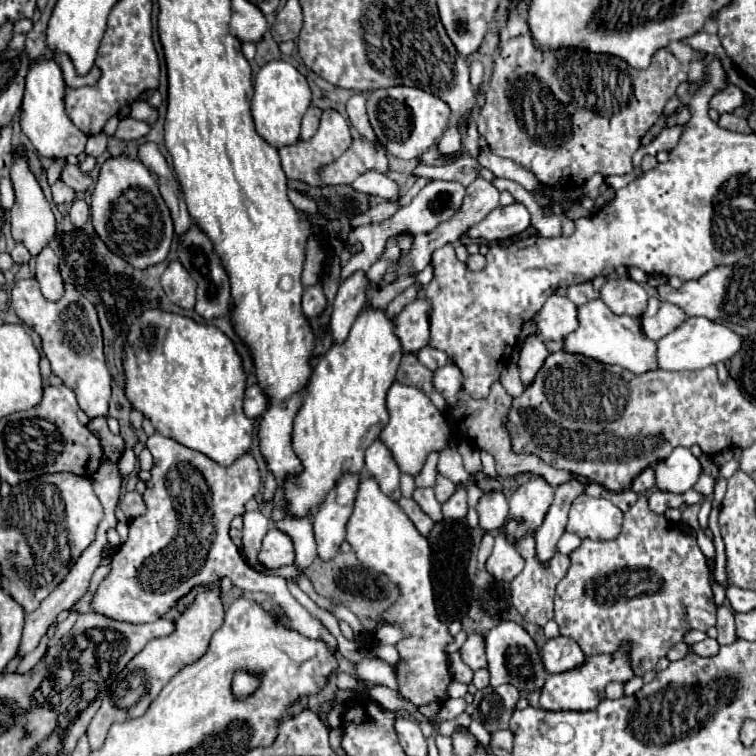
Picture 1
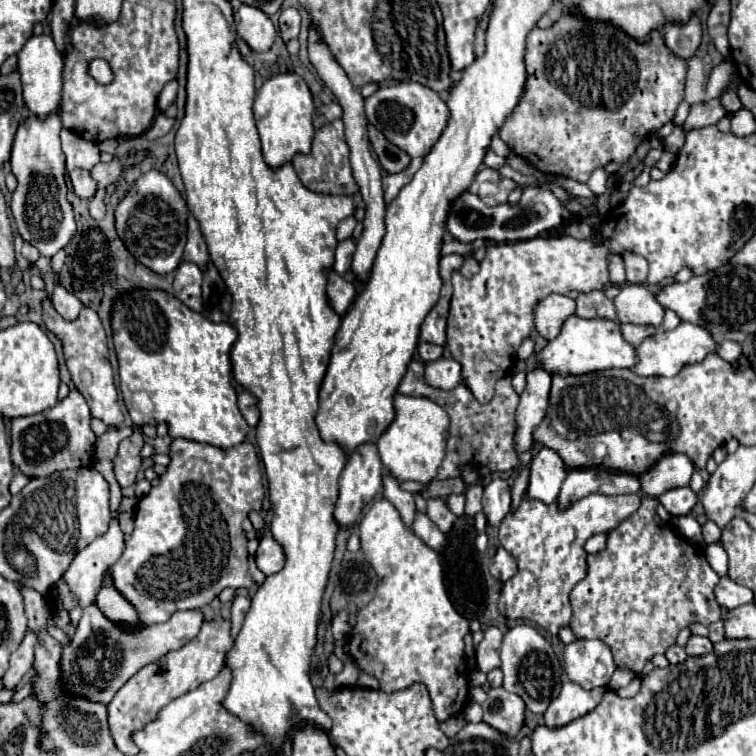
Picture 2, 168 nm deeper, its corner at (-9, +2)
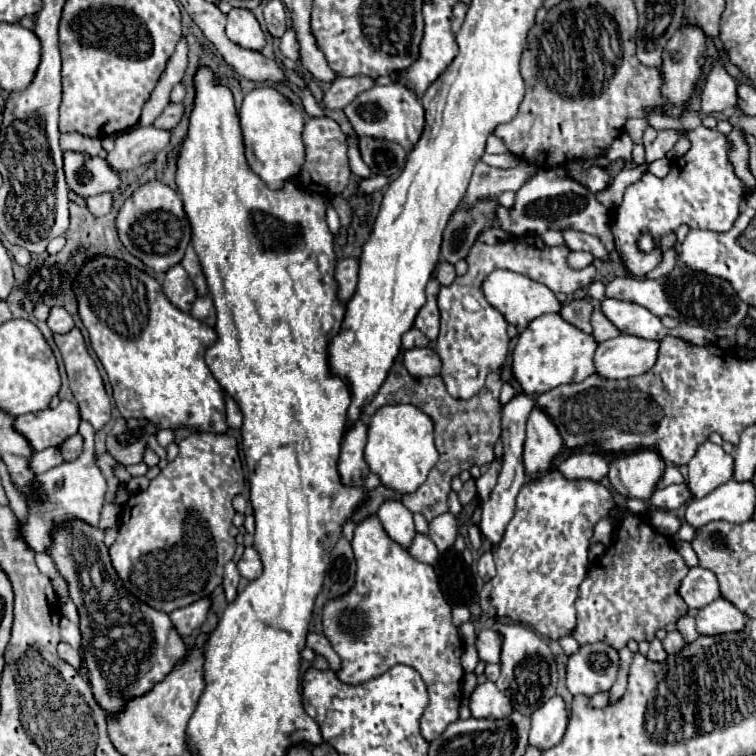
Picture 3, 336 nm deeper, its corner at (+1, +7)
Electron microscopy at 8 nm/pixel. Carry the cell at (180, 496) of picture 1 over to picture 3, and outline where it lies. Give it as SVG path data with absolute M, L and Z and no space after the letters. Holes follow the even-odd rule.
M193 432L179 442L179 456L151 480L145 492L129 496L123 504L117 542L109 548L113 568L125 588L141 602L161 612L173 612L209 596L223 580L223 566L233 558L235 538L229 536L233 520L231 500L245 488L243 466L237 452L237 440L227 434Z

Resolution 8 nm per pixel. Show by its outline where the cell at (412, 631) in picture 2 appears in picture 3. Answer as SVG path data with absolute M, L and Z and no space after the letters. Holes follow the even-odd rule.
M371 516L363 520L355 528L353 536L353 552L357 562L355 572L355 584L353 588L343 594L341 598L333 598L323 608L323 634L331 642L333 650L341 658L341 668L335 672L337 678L345 684L363 684L371 678L381 676L385 670L393 668L395 664L405 664L415 668L423 682L427 684L429 692L429 722L421 722L421 736L431 742L437 736L445 732L445 728L459 720L459 706L461 706L461 678L463 678L463 666L461 666L461 652L463 642L459 638L457 628L451 622L451 606L447 604L437 574L431 566L421 564L409 556L405 548L401 548L397 542L393 542L387 532L383 530L381 522Z

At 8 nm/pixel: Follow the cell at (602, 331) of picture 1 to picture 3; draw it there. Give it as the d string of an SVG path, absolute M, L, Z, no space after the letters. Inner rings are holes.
M545 314L533 320L517 338L517 346L511 354L511 372L521 384L523 394L537 398L559 384L581 382L593 374L593 352L597 342L593 336L573 328L559 314Z

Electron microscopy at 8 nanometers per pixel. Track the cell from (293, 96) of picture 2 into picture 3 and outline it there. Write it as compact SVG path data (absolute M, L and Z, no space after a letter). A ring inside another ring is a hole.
M271 86L255 88L243 98L243 106L239 110L239 122L245 144L247 166L271 188L283 188L295 176L299 176L301 166L305 162L305 146L301 140L303 132L303 108L283 94L279 94Z

